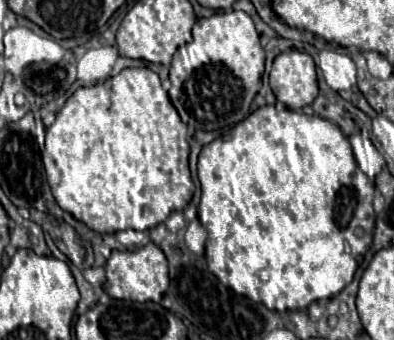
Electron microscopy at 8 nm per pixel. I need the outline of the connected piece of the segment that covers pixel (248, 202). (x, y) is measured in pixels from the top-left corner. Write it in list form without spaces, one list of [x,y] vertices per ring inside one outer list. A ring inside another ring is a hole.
[[[273,105],[259,107],[249,117],[245,117],[239,125],[235,125],[225,137],[215,139],[201,149],[197,172],[199,183],[201,183],[198,218],[209,233],[205,255],[207,255],[207,263],[209,263],[211,273],[215,273],[215,277],[223,285],[227,285],[229,289],[233,289],[239,295],[249,297],[251,301],[263,303],[271,311],[293,311],[293,309],[307,309],[315,301],[331,299],[335,293],[339,293],[345,285],[351,283],[351,279],[355,275],[355,249],[357,249],[357,267],[359,267],[363,253],[371,247],[373,227],[375,227],[375,211],[373,211],[371,201],[373,201],[375,187],[369,181],[369,177],[365,173],[361,173],[361,169],[357,167],[349,139],[341,133],[341,129],[335,123],[331,123],[327,119],[313,117],[313,115],[289,111],[289,109],[277,111]]]

